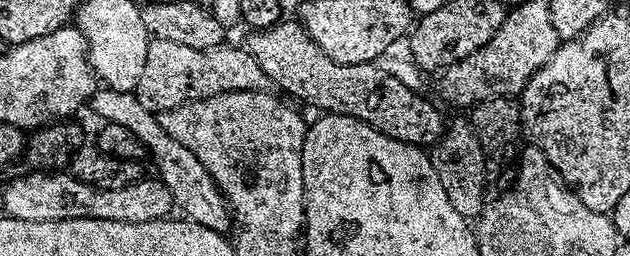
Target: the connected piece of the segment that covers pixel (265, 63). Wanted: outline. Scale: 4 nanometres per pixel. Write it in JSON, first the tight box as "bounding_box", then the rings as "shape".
{"bounding_box":[245,18,445,146],"shape":[[[284,18],[272,28],[261,28],[250,33],[251,37],[245,41],[247,52],[253,58],[257,58],[257,66],[265,70],[265,74],[271,79],[272,85],[280,93],[288,97],[296,96],[307,104],[312,104],[323,114],[333,116],[351,116],[354,120],[365,122],[371,128],[377,129],[381,134],[400,140],[402,144],[413,144],[416,146],[434,146],[445,131],[445,119],[423,96],[418,96],[403,80],[398,80],[391,72],[378,68],[378,63],[370,64],[338,64],[317,46],[311,35],[303,29],[298,19]]]}

